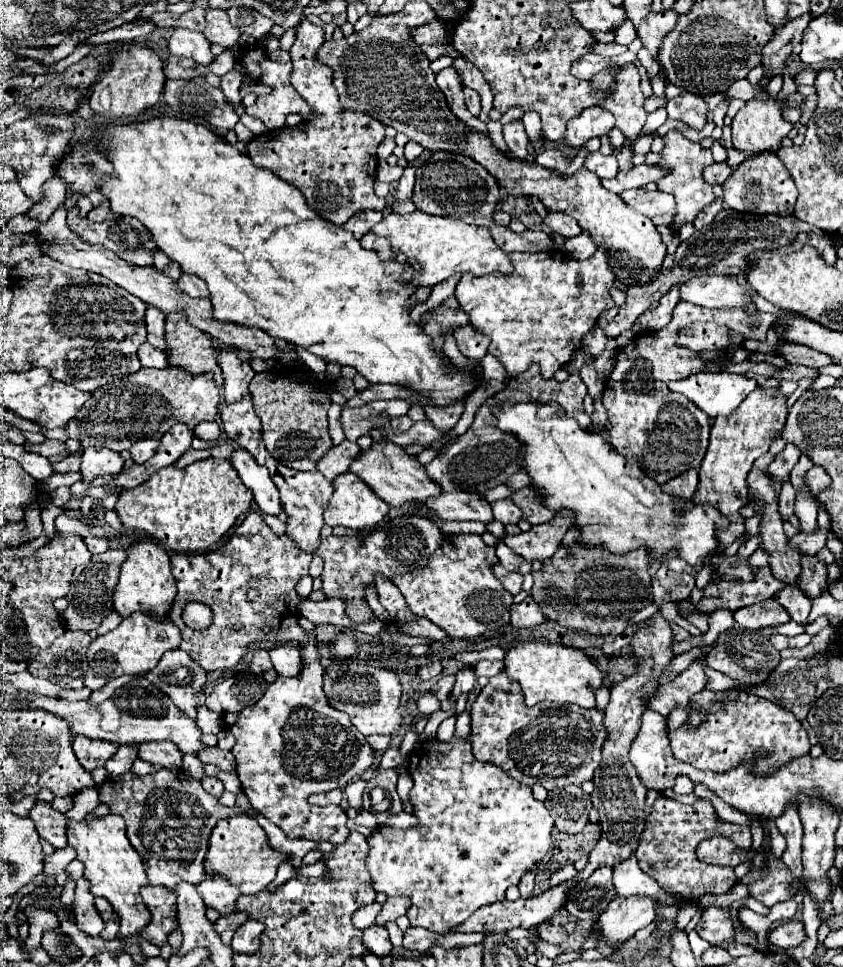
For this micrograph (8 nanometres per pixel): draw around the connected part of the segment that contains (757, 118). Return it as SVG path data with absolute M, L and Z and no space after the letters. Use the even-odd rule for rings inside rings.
M750 100L734 118L732 142L736 150L750 156L776 152L790 130L792 124L782 118L778 100Z

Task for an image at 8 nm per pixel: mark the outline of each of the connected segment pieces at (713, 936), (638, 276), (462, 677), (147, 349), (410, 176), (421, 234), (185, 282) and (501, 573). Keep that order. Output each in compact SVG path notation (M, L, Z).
M720 906L704 908L696 932L710 944L730 942L734 938L734 922L730 916L730 908L720 908Z
M408 2L398 14L374 18L360 34L326 42L318 50L318 60L334 68L334 86L342 98L342 106L378 118L428 150L446 150L470 156L494 174L508 194L538 196L548 210L572 216L578 226L594 238L596 246L604 244L608 266L620 284L648 284L662 270L662 262L668 254L666 244L648 216L632 212L618 194L608 192L600 184L600 178L594 178L586 168L576 172L572 178L556 176L544 166L502 154L492 146L488 136L474 134L464 122L454 118L446 106L442 90L436 86L430 60L410 36L412 28L422 26L432 18L436 18L436 14L426 2Z
M466 664L458 674L456 674L456 686L454 686L454 700L452 700L452 706L456 704L456 698L464 692L464 690L472 690L476 684L476 676L472 672L472 666Z
M148 342L138 348L138 358L144 368L166 368L166 354Z
M408 166L398 182L398 190L396 190L396 200L406 200L412 196L412 188L414 188L414 176L416 176L416 168Z
M418 210L406 216L390 212L382 222L378 222L378 226L374 226L372 232L376 236L388 238L394 252L402 252L406 254L406 258L414 258L422 264L424 272L418 278L418 286L436 286L456 272L472 272L476 276L482 276L494 270L502 274L512 274L514 270L508 254L496 246L488 228L470 226L462 220L434 218Z
M182 274L182 276L178 278L178 286L182 288L184 294L188 294L188 296L192 296L192 298L208 298L208 288L206 288L206 284L204 284L200 278L196 278L196 276Z
M494 566L494 574L496 574L496 578L502 582L502 586L504 586L512 596L516 596L518 592L522 592L522 580L524 580L522 574L518 574L518 572L508 572L508 570L504 570L502 566Z

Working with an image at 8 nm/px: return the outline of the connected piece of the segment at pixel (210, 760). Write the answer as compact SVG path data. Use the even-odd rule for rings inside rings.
M204 748L196 756L202 760L202 764L214 764L214 766L218 766L222 770L228 770L228 772L234 770L234 766L232 766L232 760L234 760L232 752L224 752L220 748L208 748L208 750Z

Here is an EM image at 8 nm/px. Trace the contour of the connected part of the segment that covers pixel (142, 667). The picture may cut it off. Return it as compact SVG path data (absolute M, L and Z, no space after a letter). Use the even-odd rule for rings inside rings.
M134 612L130 618L124 618L116 630L92 640L92 644L88 646L90 670L86 672L84 686L90 690L100 690L108 682L108 678L148 672L160 662L164 652L178 648L180 640L180 630L170 622L170 618L158 622L142 612Z

